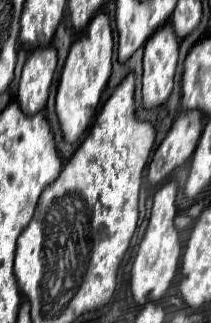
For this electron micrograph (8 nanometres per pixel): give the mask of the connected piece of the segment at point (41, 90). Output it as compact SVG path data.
M55 47L35 49L29 55L21 73L19 93L17 93L17 101L23 113L33 115L45 107L55 67L57 67Z

